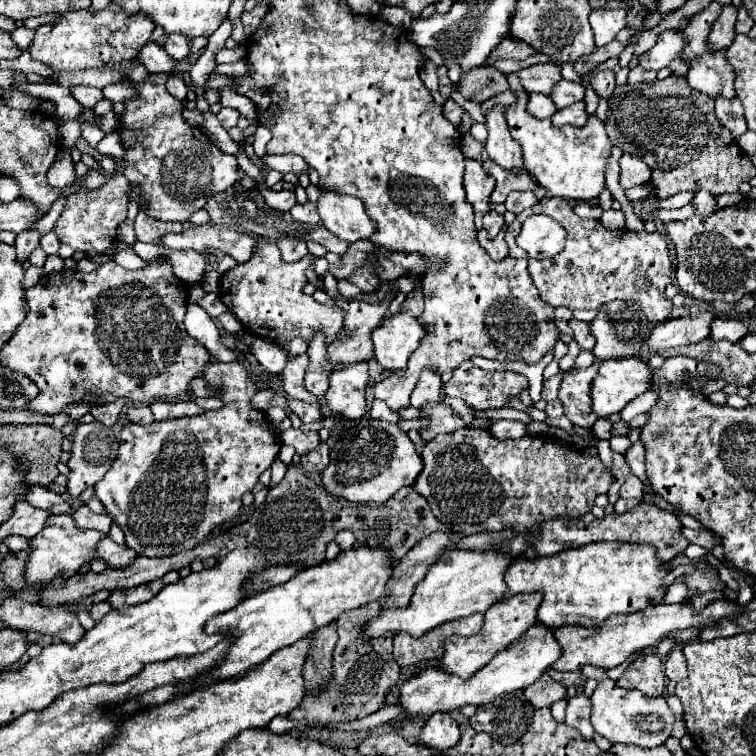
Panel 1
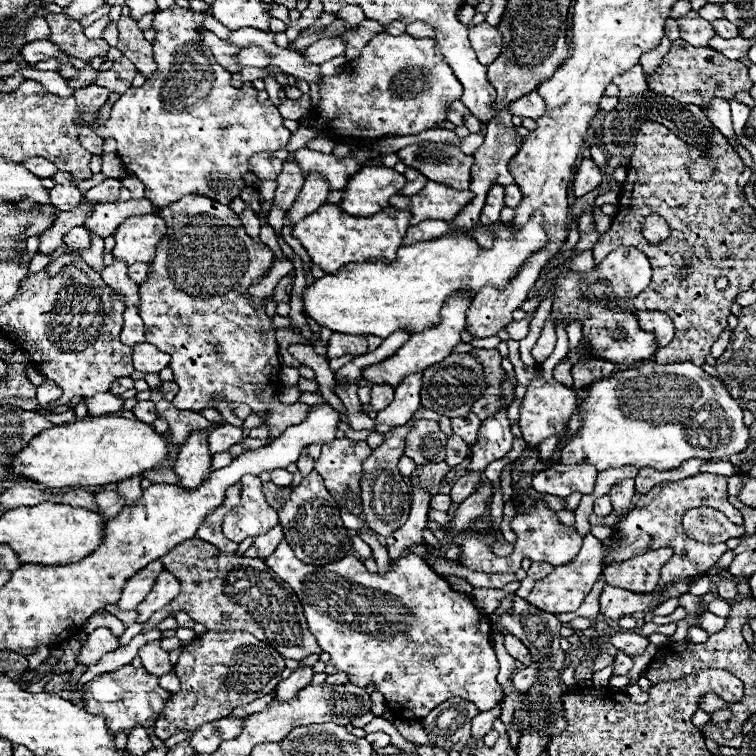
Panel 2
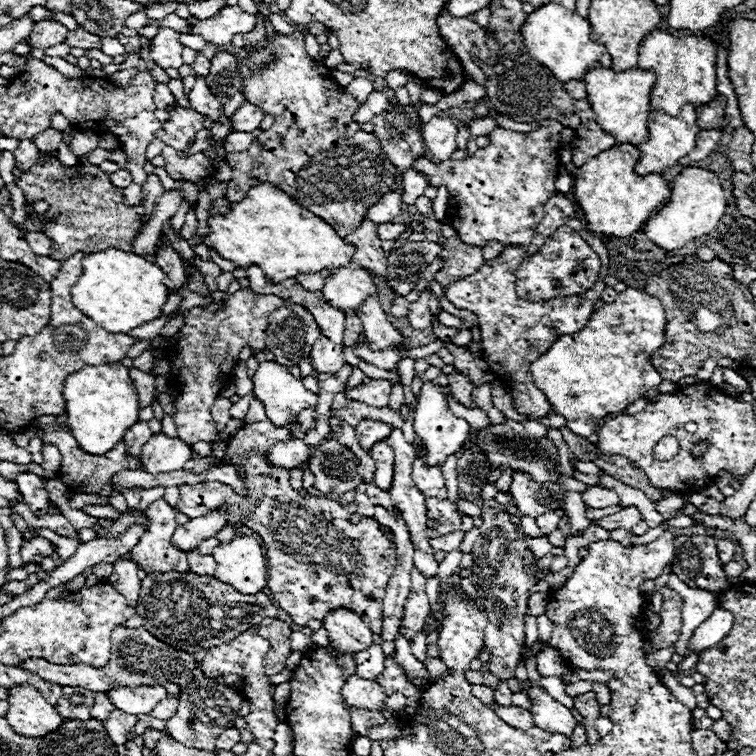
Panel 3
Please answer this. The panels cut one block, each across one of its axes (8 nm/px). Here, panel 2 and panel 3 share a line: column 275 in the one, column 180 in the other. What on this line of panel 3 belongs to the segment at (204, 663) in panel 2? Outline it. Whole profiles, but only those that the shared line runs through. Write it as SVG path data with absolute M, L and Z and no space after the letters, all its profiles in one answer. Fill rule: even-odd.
M118 626L114 630L120 632L120 636L116 638L116 642L118 642L116 650L118 652L112 652L110 662L102 668L92 668L92 666L60 668L56 664L48 664L46 660L24 660L24 664L20 664L20 668L30 670L30 672L38 672L38 676L42 676L44 680L48 680L52 684L80 686L80 688L88 688L92 692L102 692L102 694L106 694L114 688L120 688L120 686L166 686L168 682L172 682L184 690L194 680L192 670L198 668L194 654L172 648L166 642L160 642L158 638L154 638L144 628ZM124 632L136 632L136 636L130 636Z

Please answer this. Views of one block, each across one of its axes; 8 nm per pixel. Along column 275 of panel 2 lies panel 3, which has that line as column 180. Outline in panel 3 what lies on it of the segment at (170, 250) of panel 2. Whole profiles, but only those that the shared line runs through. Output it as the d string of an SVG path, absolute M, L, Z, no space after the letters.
M244 288L244 290L238 290L236 294L228 296L228 300L224 300L224 302L212 302L208 306L190 308L190 312L184 318L184 326L180 328L180 340L172 348L164 350L164 354L170 362L170 382L176 382L174 388L176 388L176 396L178 396L174 424L178 428L178 436L184 442L188 442L188 444L194 444L200 440L212 442L216 438L218 430L214 426L210 408L212 408L214 400L218 398L218 392L230 382L228 378L232 378L232 368L238 364L238 354L244 346L248 346L252 350L264 350L268 318L276 308L280 308L284 304L286 304L284 298L278 298L272 294L260 296L260 294L254 294L250 288Z

